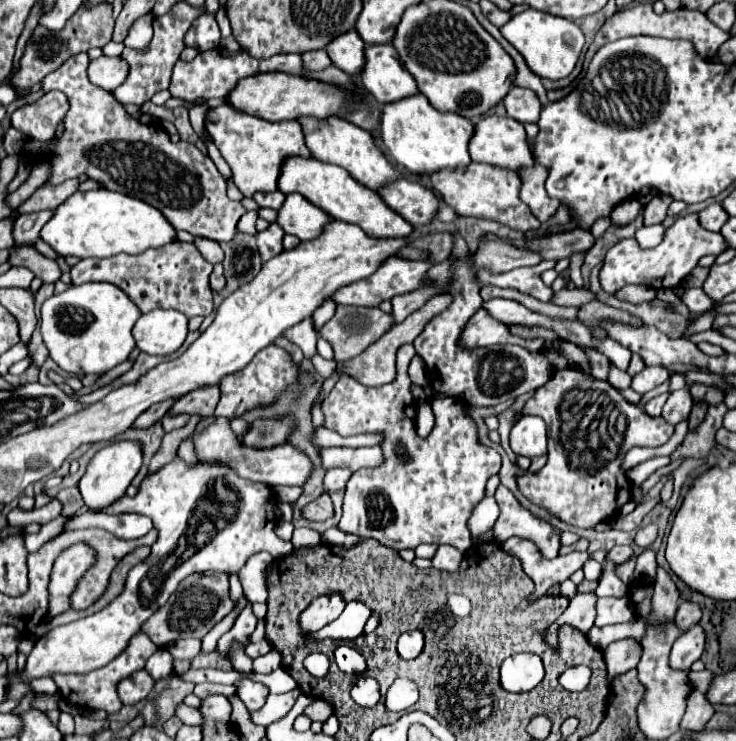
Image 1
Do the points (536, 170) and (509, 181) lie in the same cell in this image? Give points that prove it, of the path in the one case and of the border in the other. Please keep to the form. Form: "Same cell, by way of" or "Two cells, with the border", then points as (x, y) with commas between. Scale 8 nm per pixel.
Two cells, with the border (519, 172), (522, 179), (521, 197), (528, 205), (528, 208), (531, 208), (533, 215), (542, 224)

